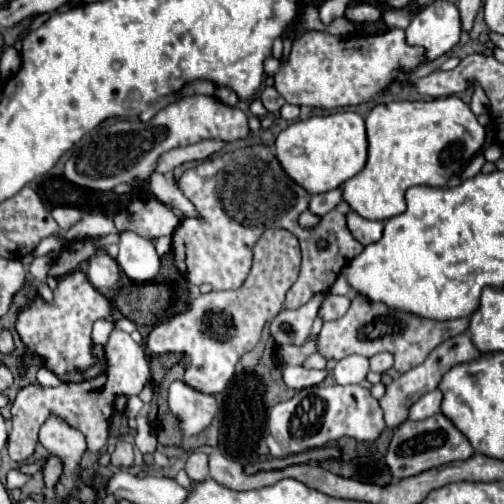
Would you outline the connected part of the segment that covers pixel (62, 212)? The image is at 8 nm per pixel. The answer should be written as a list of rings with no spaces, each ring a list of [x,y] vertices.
[[[56,207],[52,211],[52,217],[60,225],[62,231],[68,231],[70,227],[74,227],[82,219],[82,215],[84,213],[80,209],[76,209],[76,207]]]

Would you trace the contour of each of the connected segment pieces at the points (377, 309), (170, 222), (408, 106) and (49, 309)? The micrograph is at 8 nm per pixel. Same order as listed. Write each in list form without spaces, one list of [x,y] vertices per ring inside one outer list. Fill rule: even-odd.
[[[354,295],[352,305],[344,317],[324,323],[318,335],[318,353],[328,361],[330,359],[340,361],[342,357],[352,353],[372,357],[376,353],[390,351],[392,355],[396,355],[394,369],[406,373],[408,369],[420,365],[430,355],[430,351],[436,349],[446,339],[450,339],[450,321],[432,321],[432,319],[414,317],[410,313],[398,313],[382,303],[368,303],[364,297]]]
[[[135,199],[128,207],[128,215],[119,215],[116,211],[113,221],[118,229],[130,229],[146,239],[158,239],[172,235],[174,227],[180,223],[180,217],[158,199]]]
[[[456,95],[430,99],[430,101],[380,103],[366,117],[366,133],[368,133],[368,161],[358,175],[354,175],[342,185],[342,197],[350,205],[350,209],[354,209],[364,219],[372,219],[372,221],[382,221],[400,215],[406,209],[404,191],[408,187],[414,185],[444,187],[454,175],[462,173],[462,169],[482,149],[486,137],[486,131],[476,121],[476,115]]]
[[[74,271],[58,281],[58,289],[54,291],[54,303],[46,303],[42,299],[34,299],[30,305],[20,309],[16,329],[22,341],[28,345],[28,355],[38,355],[44,359],[44,365],[54,373],[72,373],[86,371],[94,365],[94,357],[90,353],[92,341],[90,331],[92,323],[98,317],[110,315],[112,303],[108,297],[100,295],[82,271]]]

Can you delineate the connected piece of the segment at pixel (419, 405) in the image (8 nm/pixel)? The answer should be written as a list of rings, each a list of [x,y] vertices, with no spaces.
[[[434,389],[426,395],[422,395],[410,409],[408,413],[408,419],[414,419],[414,421],[420,421],[424,417],[432,417],[440,411],[440,403],[442,403],[442,393],[440,389]]]

